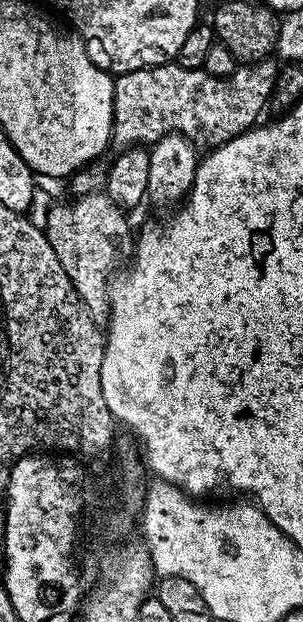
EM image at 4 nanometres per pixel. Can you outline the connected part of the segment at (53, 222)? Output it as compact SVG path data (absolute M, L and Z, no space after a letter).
M96 190L87 195L72 199L72 204L59 204L47 216L45 231L57 262L69 274L73 290L89 310L96 322L103 322L111 314L111 290L109 281L116 271L115 259L119 256L119 243L122 242L123 227L127 220L124 209L107 196L106 191Z

